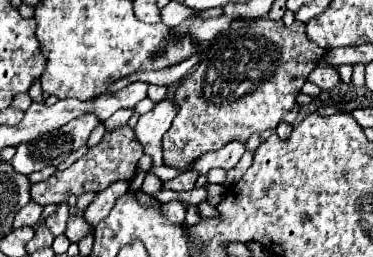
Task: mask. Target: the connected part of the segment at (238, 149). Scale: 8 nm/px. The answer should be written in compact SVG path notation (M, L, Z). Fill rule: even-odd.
M233 140L229 142L227 146L223 146L221 150L215 150L215 152L207 152L203 154L197 164L193 164L193 170L199 172L199 174L207 174L211 168L223 168L223 170L231 170L237 166L239 158L243 156L245 152L245 144Z

